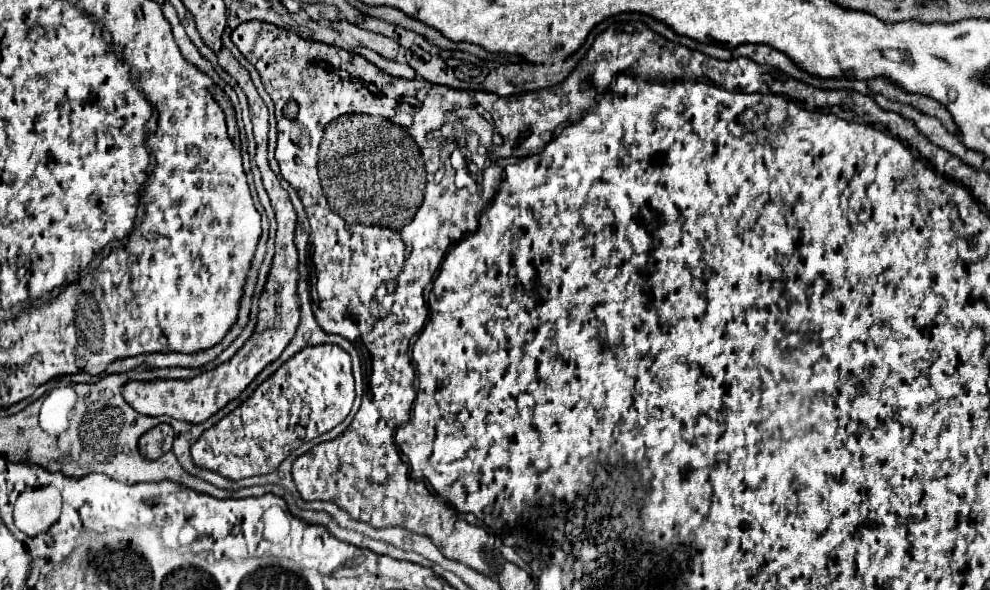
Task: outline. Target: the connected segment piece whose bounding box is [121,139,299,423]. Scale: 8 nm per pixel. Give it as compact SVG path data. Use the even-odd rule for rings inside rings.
M263 139L263 151L257 151L255 153L255 159L257 159L257 167L261 171L261 177L263 177L263 185L265 185L265 191L271 199L271 205L275 209L275 217L277 217L277 235L275 235L275 255L271 259L271 269L269 269L269 275L267 275L267 281L265 281L265 287L263 287L263 293L259 297L259 313L257 313L257 325L253 329L253 335L251 339L245 341L245 345L225 363L217 365L213 371L203 371L201 375L193 377L193 379L155 379L155 381L127 381L123 387L121 387L121 395L123 399L139 413L143 415L151 415L151 417L157 417L157 415L169 415L173 419L183 419L183 421L189 421L189 423L201 423L205 421L207 417L211 417L213 413L217 413L221 407L225 407L229 401L237 399L241 395L241 391L255 379L255 375L265 367L269 365L271 361L277 359L277 355L287 347L287 343L291 341L291 337L295 335L295 327L299 323L299 299L295 299L297 295L297 249L295 249L295 243L293 243L293 231L295 231L295 223L297 223L297 215L295 215L295 209L289 201L289 195L285 189L281 189L279 181L275 179L275 173L269 169L269 163L267 163L267 139Z

